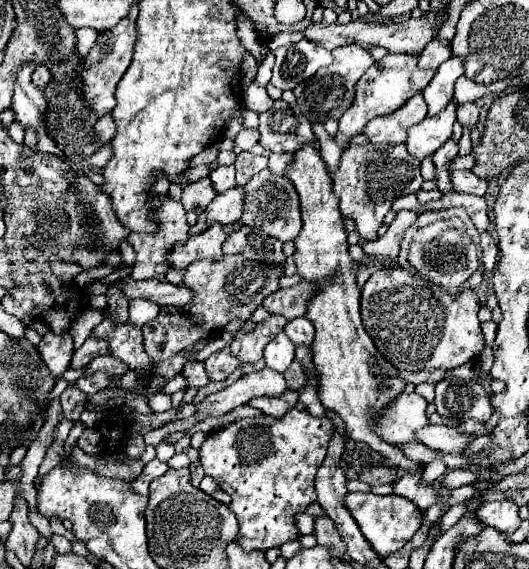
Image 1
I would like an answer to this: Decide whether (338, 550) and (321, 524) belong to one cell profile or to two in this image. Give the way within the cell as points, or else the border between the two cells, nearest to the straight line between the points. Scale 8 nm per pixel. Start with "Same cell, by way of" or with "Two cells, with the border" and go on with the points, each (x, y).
Same cell, by way of (328, 537)

